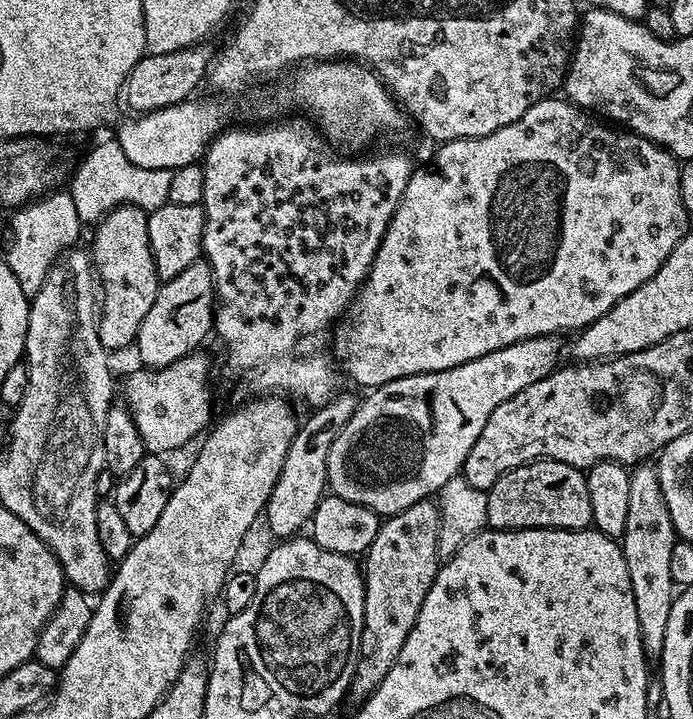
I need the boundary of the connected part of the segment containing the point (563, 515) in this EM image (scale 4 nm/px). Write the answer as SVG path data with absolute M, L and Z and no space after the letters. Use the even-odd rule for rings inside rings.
M541 458L511 468L487 493L488 528L587 528L592 524L588 477L566 462Z

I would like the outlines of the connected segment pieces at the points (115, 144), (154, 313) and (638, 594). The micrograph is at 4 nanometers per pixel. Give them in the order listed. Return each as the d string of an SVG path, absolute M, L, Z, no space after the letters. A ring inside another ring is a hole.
M112 138L96 145L79 164L73 178L68 182L68 191L74 200L74 208L78 212L81 223L94 224L100 217L121 206L132 204L144 211L152 211L168 203L171 169L159 168L150 170L135 166L128 158L119 139Z
M197 262L186 266L178 278L163 281L154 298L154 306L150 306L150 314L142 318L142 326L138 330L134 341L134 349L140 355L140 360L145 369L155 370L170 366L170 362L178 362L178 358L188 356L197 351L214 328L214 285L212 283L212 267L207 262Z
M641 462L630 472L629 513L626 530L620 537L623 557L630 575L634 604L637 607L640 637L644 655L649 661L657 661L665 648L666 625L676 597L676 585L670 573L671 551L677 535L666 506L662 486L658 482L655 463Z

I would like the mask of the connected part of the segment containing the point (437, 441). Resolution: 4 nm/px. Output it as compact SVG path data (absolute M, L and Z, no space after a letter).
M559 335L535 336L521 344L482 354L482 358L474 358L450 370L398 378L371 389L365 395L368 397L357 403L350 422L342 426L338 438L334 438L334 446L330 446L328 488L331 495L346 498L346 502L358 502L358 506L374 510L381 518L398 515L419 500L435 497L450 478L461 475L466 458L474 442L478 442L478 434L482 434L482 426L486 426L490 414L494 414L502 402L526 390L526 386L556 371L561 363L560 352L562 356L560 340Z

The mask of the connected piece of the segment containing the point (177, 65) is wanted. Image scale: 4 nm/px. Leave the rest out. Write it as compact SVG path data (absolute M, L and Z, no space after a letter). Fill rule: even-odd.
M201 42L195 44L192 48L183 48L182 50L174 50L170 54L144 54L140 61L133 63L129 67L126 77L126 100L128 96L128 104L133 108L133 113L143 114L153 112L154 110L162 110L166 106L174 106L182 103L183 100L189 99L193 95L192 92L199 84L205 83L208 70L212 66L214 59L213 49L208 49L207 43Z

